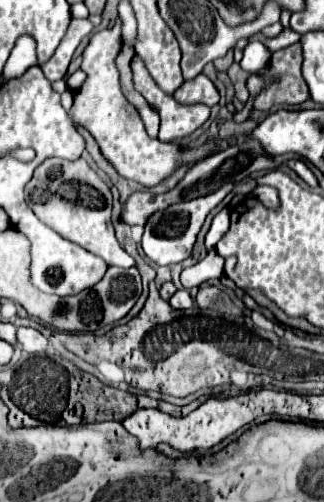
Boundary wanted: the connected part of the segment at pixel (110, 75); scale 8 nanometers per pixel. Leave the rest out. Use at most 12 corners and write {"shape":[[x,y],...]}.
{"shape":[[121,19],[89,39],[71,121],[125,179],[155,187],[221,151],[147,135],[115,71]]}

